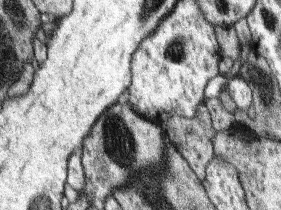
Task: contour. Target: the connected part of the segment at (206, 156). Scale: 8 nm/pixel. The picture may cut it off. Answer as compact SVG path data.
M204 103L197 106L197 113L191 118L173 115L169 120L160 121L159 125L197 178L205 179L206 166L214 158L213 135L216 130Z

